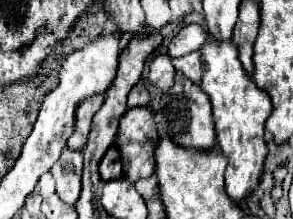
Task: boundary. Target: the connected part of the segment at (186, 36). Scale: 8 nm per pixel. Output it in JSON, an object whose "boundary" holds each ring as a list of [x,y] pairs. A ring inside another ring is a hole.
{"boundary":[[[187,25],[183,27],[169,43],[169,57],[183,57],[191,51],[201,49],[201,45],[205,43],[207,33],[203,29],[203,25]]]}

